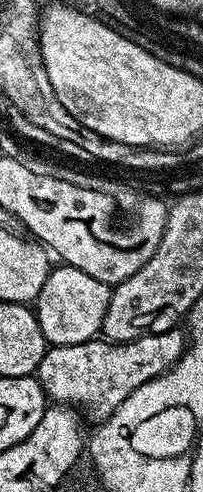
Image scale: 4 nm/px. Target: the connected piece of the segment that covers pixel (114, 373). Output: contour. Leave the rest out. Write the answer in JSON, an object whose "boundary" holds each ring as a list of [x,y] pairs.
{"boundary":[[[181,329],[144,335],[133,343],[110,343],[98,337],[79,345],[50,346],[43,361],[39,361],[35,378],[54,404],[80,409],[86,416],[104,421],[113,416],[115,409],[119,409],[139,385],[147,385],[147,381],[172,369],[181,360],[186,346],[187,335]]]}

